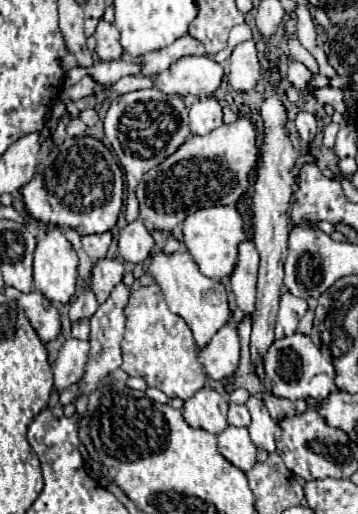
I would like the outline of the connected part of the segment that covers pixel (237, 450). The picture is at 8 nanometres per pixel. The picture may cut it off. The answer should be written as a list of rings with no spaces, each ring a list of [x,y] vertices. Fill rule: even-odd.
[[[226,427],[218,435],[218,451],[242,471],[250,471],[256,463],[256,447],[246,427]]]

